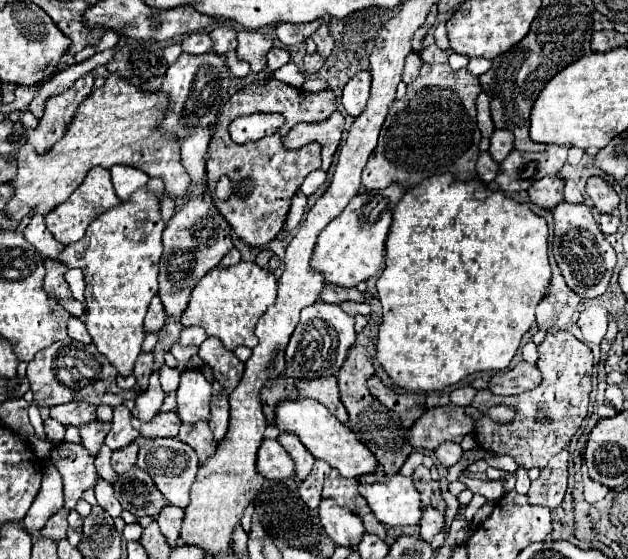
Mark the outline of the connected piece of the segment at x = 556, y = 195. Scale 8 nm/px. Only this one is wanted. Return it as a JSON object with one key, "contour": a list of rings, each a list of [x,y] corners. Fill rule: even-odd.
{"contour":[[[545,176],[529,188],[529,198],[541,208],[553,210],[557,204],[563,202],[563,184],[565,182],[557,176]]]}

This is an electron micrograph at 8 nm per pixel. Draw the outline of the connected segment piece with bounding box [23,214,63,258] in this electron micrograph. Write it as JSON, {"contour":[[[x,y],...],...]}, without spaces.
{"contour":[[[35,216],[31,218],[29,226],[23,230],[25,238],[45,256],[45,258],[57,258],[63,250],[63,244],[59,244],[51,234],[49,230],[45,228],[45,218],[43,216]]]}

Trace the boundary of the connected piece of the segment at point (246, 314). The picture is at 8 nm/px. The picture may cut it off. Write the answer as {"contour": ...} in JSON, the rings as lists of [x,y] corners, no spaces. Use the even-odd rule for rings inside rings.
{"contour":[[[239,262],[237,266],[211,268],[193,288],[191,302],[181,316],[183,326],[201,326],[209,336],[217,336],[227,350],[237,346],[253,348],[257,344],[255,324],[265,310],[275,304],[277,280],[271,270],[259,268],[255,262]]]}

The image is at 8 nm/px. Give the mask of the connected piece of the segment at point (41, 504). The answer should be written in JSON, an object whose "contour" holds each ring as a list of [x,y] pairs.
{"contour":[[[47,460],[43,470],[43,484],[33,500],[27,516],[23,518],[23,526],[31,536],[39,536],[39,530],[45,526],[45,522],[63,508],[63,486],[61,486],[61,474],[53,466],[51,460]]]}

